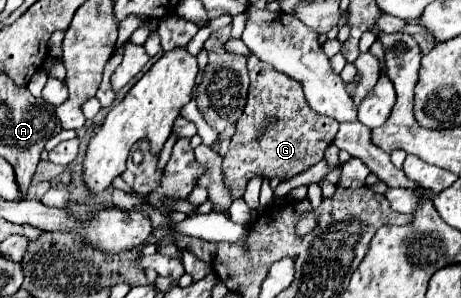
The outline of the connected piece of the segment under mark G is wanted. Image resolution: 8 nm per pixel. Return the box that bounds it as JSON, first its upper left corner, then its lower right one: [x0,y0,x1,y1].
[222,56,338,200]

